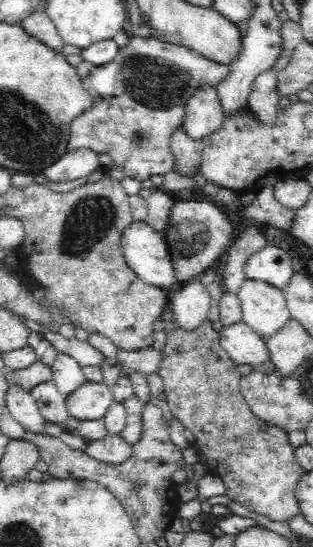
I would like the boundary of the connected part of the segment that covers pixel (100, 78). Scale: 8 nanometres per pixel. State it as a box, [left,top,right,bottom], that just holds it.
[66,36,232,181]

